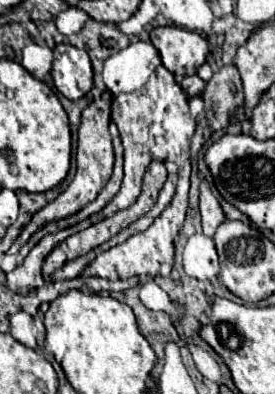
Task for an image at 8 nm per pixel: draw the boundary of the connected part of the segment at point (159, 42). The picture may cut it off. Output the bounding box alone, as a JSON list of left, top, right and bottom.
[150,25,208,77]

